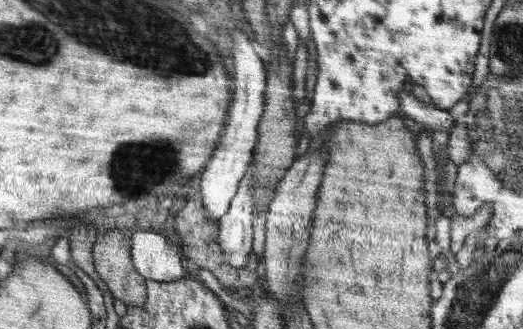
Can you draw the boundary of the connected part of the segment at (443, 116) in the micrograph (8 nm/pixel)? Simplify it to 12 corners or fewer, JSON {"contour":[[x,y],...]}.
{"contour":[[407,89],[403,114],[430,131],[449,133],[458,122],[446,109],[419,102]]}

